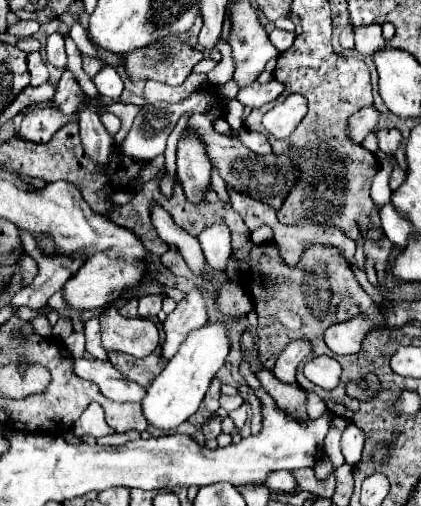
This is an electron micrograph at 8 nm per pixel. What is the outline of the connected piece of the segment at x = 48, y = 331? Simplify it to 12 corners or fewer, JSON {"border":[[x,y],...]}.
{"border":[[46,317],[30,321],[34,333],[44,339],[52,335],[52,327]]}

